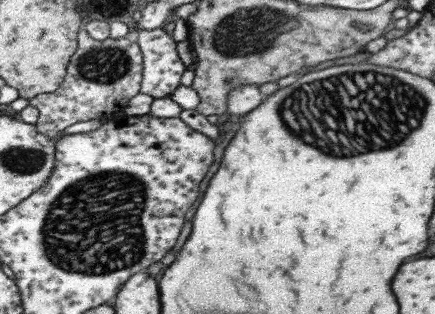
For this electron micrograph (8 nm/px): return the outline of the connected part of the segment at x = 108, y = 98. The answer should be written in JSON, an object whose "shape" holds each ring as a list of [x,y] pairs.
{"shape":[[[83,28],[76,36],[77,48],[66,66],[66,73],[53,91],[33,96],[28,105],[38,110],[35,128],[48,139],[61,138],[61,131],[75,122],[101,120],[106,114],[123,111],[127,101],[139,93],[142,55],[131,35],[95,40]]]}

